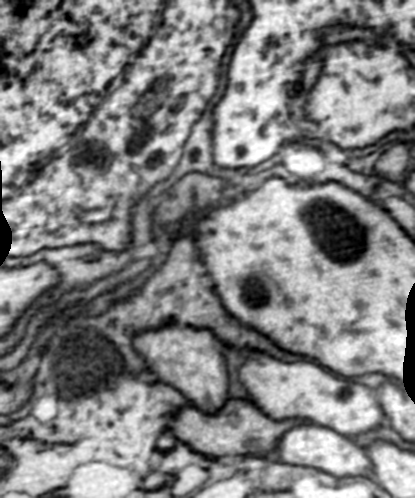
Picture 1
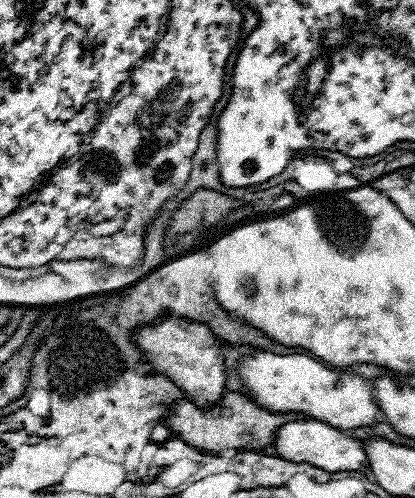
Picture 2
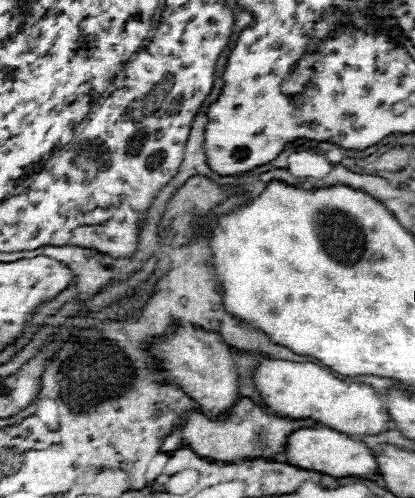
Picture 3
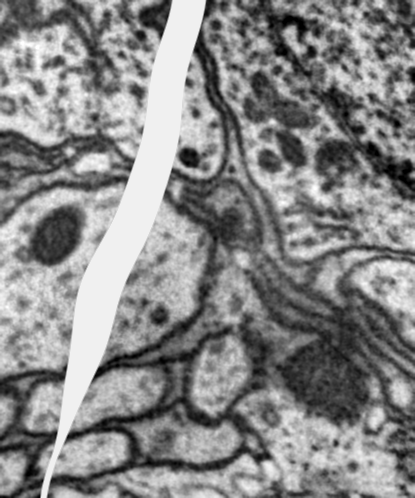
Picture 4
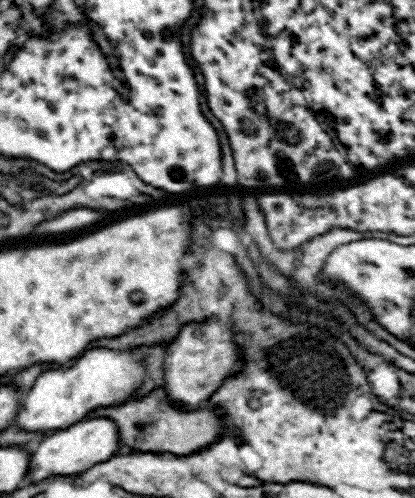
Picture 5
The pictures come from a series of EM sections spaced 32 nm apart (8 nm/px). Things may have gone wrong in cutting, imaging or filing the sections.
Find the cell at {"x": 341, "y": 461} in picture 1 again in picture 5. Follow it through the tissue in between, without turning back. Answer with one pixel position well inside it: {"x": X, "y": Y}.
{"x": 76, "y": 450}

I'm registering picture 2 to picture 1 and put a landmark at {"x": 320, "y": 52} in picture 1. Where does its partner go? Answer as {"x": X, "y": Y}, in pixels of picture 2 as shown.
{"x": 327, "y": 59}

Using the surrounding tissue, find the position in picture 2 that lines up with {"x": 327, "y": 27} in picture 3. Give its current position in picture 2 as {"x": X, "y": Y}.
{"x": 334, "y": 34}

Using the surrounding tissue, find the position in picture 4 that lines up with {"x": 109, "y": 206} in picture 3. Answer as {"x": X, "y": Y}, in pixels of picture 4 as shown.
{"x": 317, "y": 209}

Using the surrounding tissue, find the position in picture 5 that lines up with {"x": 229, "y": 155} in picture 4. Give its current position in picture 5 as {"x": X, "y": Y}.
{"x": 221, "y": 172}

